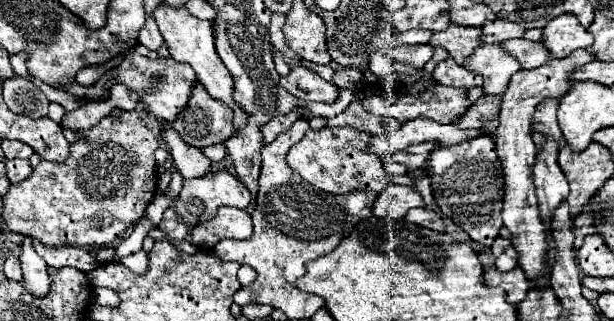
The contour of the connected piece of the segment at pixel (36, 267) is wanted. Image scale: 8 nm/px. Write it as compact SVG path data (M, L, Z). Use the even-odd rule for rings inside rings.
M25 236L23 242L23 252L19 256L21 260L21 268L23 268L23 286L35 296L35 298L43 298L49 294L49 286L51 286L51 278L47 274L47 264L45 260L33 250L31 246L31 238Z

